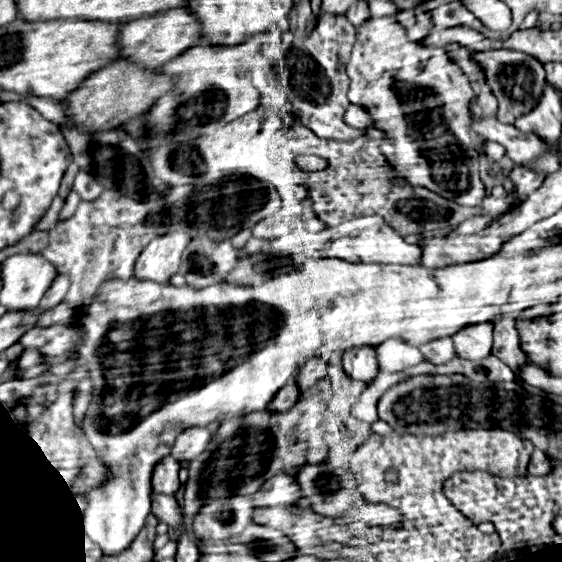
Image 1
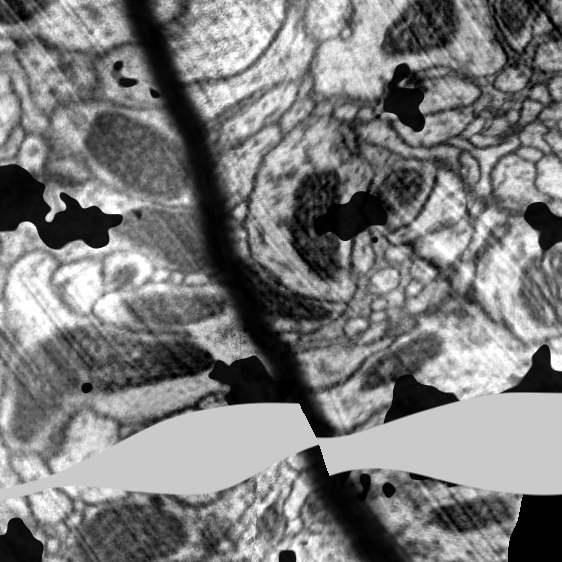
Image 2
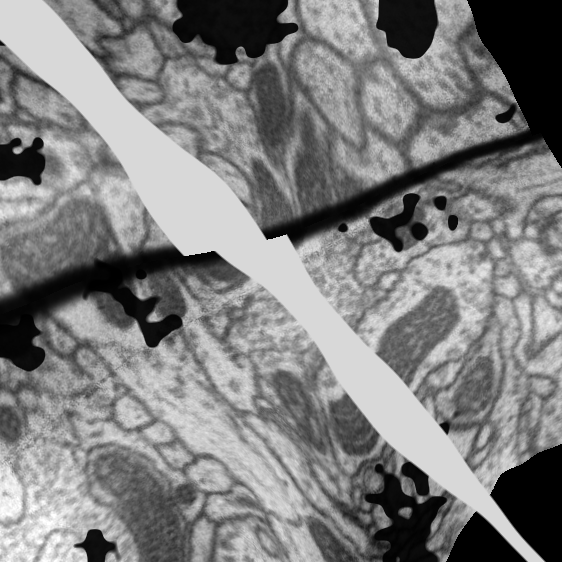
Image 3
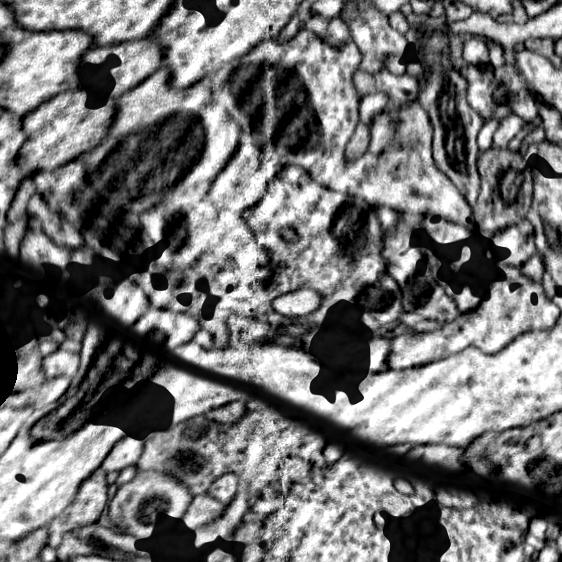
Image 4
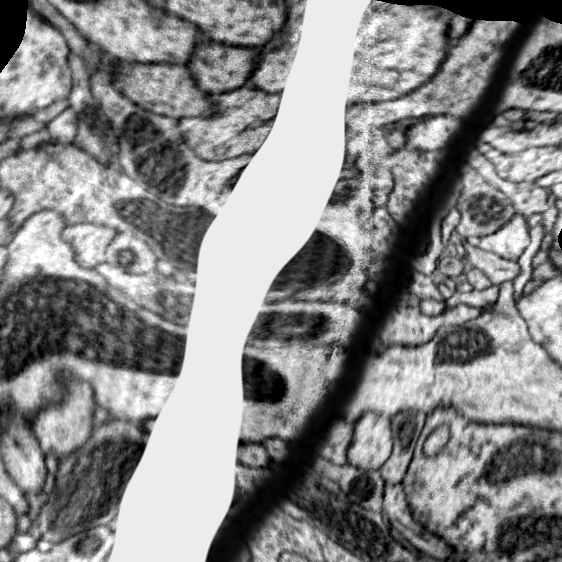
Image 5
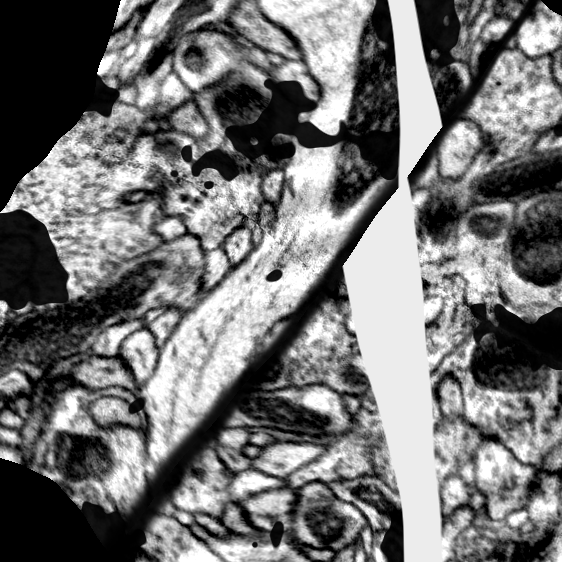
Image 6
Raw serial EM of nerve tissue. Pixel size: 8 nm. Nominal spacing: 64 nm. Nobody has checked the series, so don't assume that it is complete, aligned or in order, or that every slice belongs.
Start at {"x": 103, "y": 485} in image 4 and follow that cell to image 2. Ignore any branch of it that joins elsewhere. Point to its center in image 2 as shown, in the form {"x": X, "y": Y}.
{"x": 49, "y": 506}

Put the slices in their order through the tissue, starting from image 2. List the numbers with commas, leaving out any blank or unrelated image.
2, 5, 3, 1, 6, 4

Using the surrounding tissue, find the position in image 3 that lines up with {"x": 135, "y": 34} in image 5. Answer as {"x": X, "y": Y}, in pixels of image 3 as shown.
{"x": 342, "y": 26}

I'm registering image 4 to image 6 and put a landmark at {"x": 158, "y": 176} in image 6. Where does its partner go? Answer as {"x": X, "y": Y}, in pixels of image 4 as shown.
{"x": 288, "y": 483}

